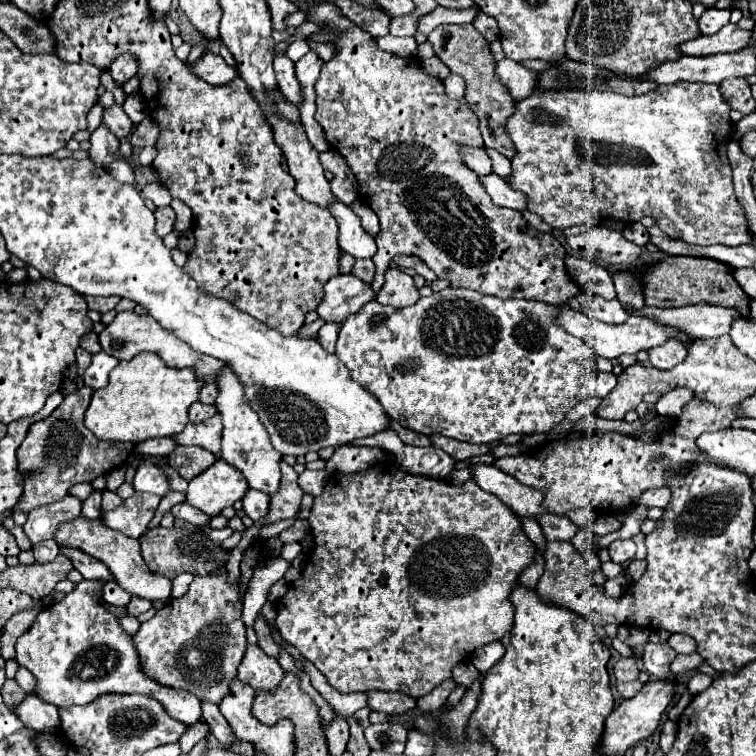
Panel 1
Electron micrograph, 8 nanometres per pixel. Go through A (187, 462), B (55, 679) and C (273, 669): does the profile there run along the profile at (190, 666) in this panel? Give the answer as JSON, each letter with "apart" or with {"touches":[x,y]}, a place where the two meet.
{"A":"apart","B":{"touches":[141,668]},"C":{"touches":[241,660]}}

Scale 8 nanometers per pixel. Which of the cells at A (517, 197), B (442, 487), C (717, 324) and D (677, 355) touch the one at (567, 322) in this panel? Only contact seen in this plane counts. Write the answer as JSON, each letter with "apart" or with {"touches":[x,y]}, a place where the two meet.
{"A":"apart","B":"apart","C":{"touches":[665,323]},"D":{"touches":[667,340]}}

